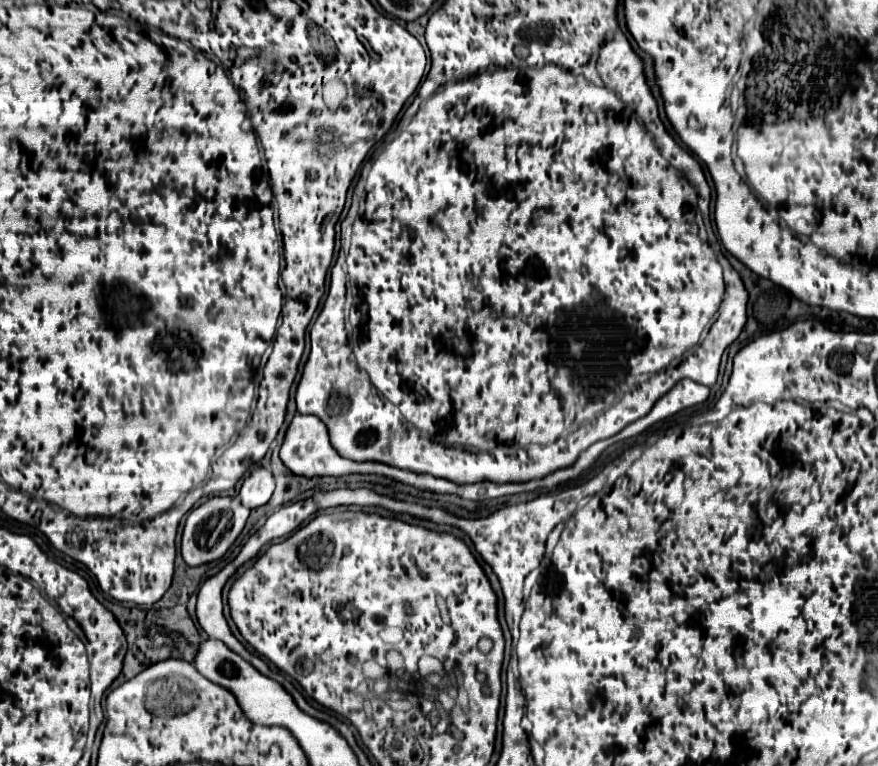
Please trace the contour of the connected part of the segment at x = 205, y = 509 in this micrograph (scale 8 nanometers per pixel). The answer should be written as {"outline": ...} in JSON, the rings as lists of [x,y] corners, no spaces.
{"outline":[[[216,495],[192,509],[186,517],[184,523],[184,533],[182,533],[182,557],[188,565],[196,567],[208,561],[220,559],[228,547],[234,543],[234,539],[240,535],[240,531],[246,525],[246,519],[250,515],[250,509],[246,509],[238,497],[230,495]]]}

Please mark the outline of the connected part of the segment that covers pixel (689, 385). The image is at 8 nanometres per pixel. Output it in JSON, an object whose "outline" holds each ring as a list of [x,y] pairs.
{"outline":[[[682,379],[666,395],[672,395],[672,415],[674,415],[686,407],[694,407],[694,405],[706,401],[708,399],[708,387],[698,385],[690,379]]]}

